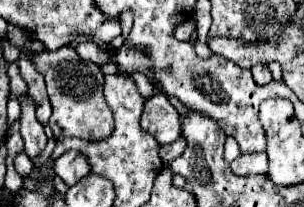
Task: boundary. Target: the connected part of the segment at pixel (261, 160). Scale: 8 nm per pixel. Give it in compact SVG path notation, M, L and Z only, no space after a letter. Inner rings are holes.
M247 153L247 155L239 155L231 163L231 169L233 169L235 175L267 173L267 153Z

